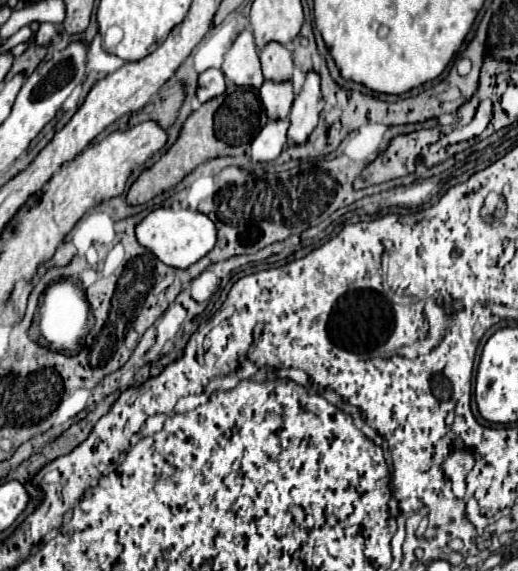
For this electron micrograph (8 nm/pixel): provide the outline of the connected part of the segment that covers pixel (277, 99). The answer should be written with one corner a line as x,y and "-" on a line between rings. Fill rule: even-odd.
265,80
259,88
259,98
265,104
265,110
271,120
287,118
289,110
293,106
295,94
293,94
293,82
269,82

